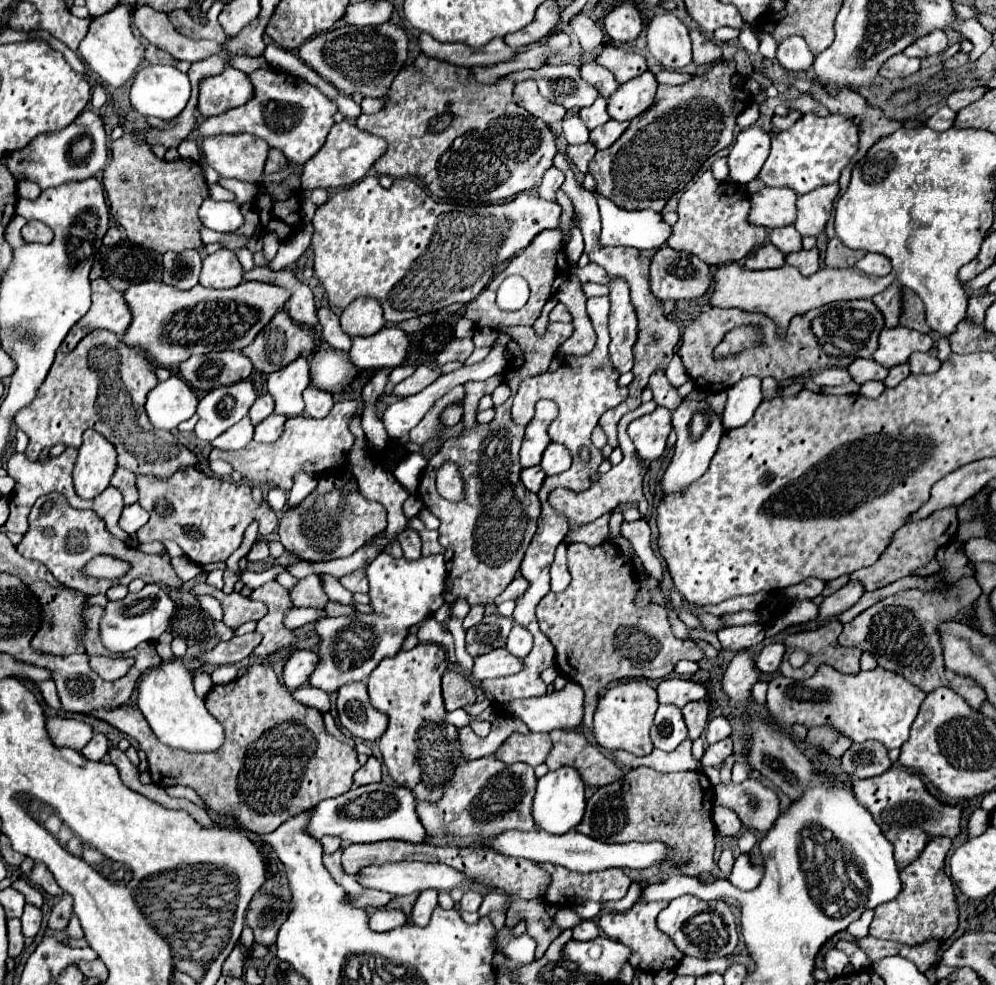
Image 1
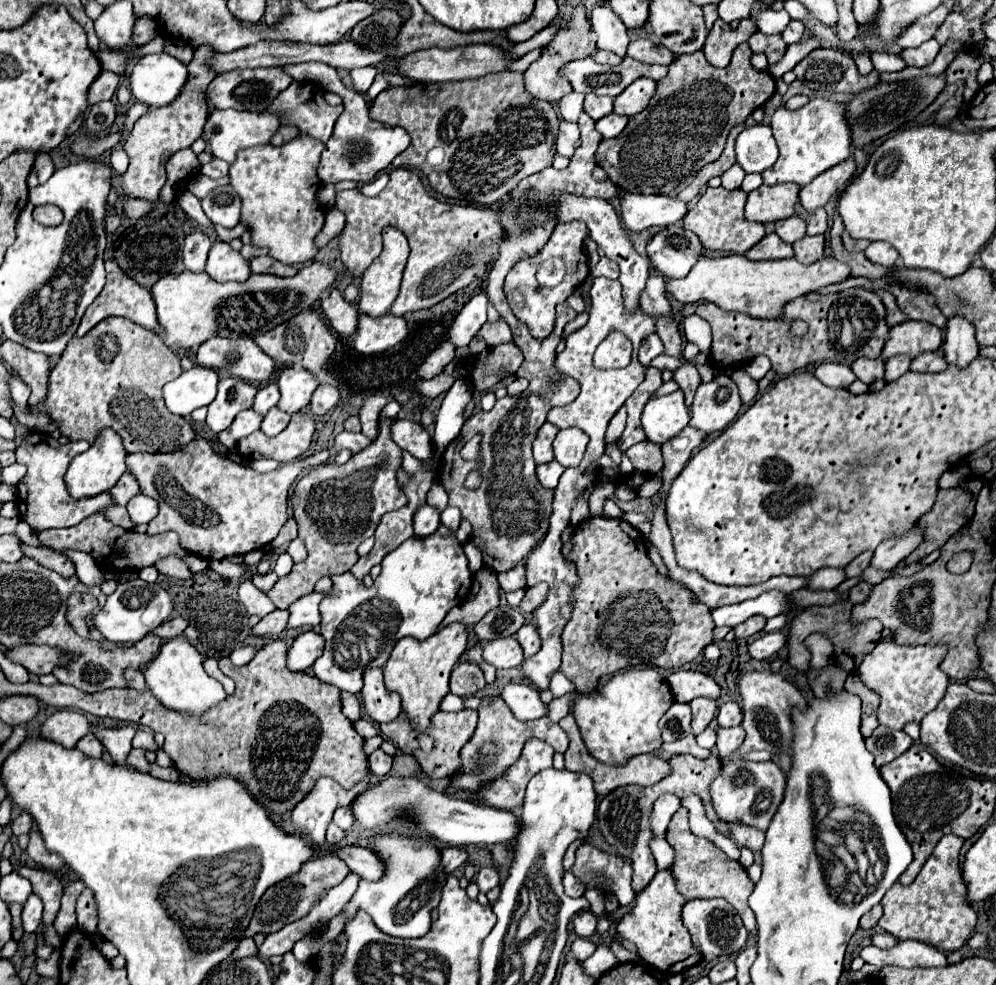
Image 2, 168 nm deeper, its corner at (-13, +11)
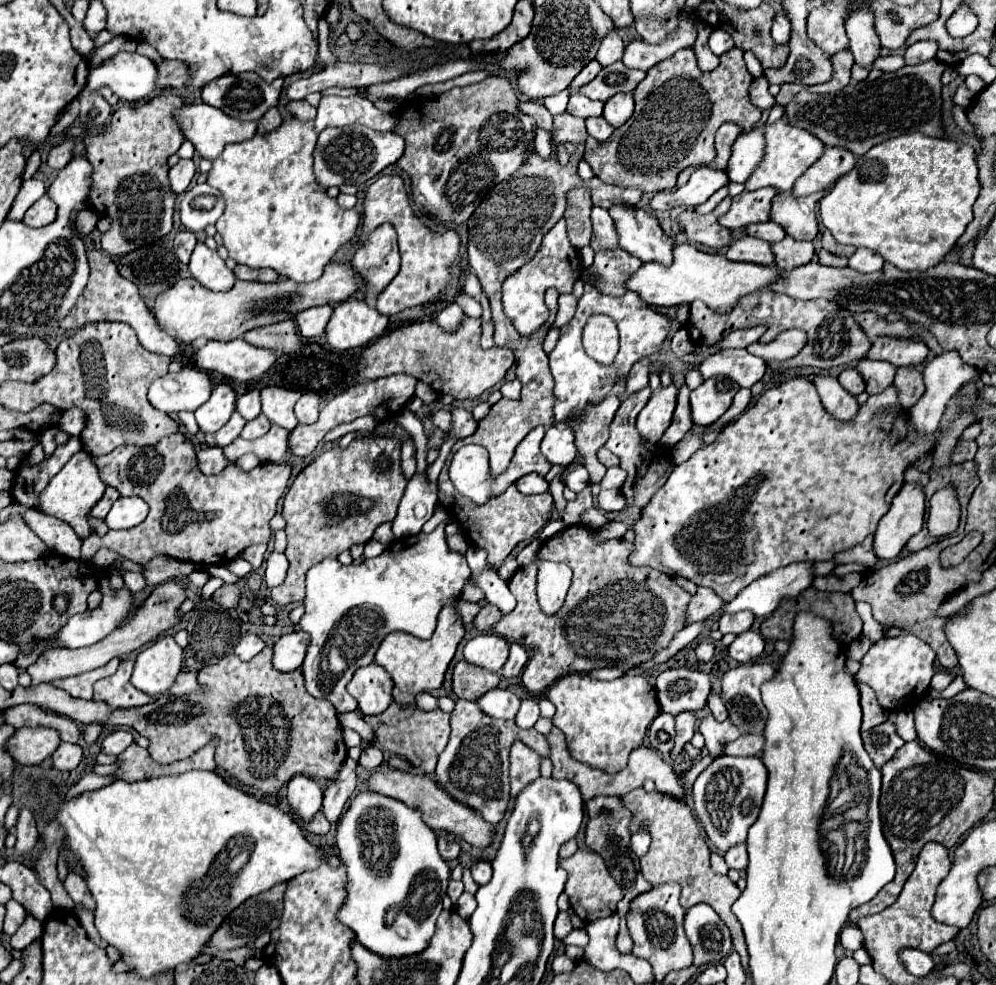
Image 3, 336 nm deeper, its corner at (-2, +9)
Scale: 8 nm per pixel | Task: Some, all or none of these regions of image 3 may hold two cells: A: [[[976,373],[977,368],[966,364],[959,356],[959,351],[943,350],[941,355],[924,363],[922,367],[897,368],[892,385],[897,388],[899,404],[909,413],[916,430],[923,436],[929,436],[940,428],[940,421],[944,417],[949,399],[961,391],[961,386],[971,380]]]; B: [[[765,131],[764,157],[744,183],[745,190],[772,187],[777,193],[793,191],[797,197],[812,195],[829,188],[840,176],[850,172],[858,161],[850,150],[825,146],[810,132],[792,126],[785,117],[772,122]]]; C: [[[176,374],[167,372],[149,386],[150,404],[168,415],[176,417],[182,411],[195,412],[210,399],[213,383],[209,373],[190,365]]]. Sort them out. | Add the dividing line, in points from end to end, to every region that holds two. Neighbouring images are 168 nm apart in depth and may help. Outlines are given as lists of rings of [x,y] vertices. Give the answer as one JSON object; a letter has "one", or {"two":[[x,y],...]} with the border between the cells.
{"A":{"two":[[922,367],[923,393],[908,411]]},"B":{"two":[[825,146],[817,160],[793,184],[793,190]]},"C":"one"}

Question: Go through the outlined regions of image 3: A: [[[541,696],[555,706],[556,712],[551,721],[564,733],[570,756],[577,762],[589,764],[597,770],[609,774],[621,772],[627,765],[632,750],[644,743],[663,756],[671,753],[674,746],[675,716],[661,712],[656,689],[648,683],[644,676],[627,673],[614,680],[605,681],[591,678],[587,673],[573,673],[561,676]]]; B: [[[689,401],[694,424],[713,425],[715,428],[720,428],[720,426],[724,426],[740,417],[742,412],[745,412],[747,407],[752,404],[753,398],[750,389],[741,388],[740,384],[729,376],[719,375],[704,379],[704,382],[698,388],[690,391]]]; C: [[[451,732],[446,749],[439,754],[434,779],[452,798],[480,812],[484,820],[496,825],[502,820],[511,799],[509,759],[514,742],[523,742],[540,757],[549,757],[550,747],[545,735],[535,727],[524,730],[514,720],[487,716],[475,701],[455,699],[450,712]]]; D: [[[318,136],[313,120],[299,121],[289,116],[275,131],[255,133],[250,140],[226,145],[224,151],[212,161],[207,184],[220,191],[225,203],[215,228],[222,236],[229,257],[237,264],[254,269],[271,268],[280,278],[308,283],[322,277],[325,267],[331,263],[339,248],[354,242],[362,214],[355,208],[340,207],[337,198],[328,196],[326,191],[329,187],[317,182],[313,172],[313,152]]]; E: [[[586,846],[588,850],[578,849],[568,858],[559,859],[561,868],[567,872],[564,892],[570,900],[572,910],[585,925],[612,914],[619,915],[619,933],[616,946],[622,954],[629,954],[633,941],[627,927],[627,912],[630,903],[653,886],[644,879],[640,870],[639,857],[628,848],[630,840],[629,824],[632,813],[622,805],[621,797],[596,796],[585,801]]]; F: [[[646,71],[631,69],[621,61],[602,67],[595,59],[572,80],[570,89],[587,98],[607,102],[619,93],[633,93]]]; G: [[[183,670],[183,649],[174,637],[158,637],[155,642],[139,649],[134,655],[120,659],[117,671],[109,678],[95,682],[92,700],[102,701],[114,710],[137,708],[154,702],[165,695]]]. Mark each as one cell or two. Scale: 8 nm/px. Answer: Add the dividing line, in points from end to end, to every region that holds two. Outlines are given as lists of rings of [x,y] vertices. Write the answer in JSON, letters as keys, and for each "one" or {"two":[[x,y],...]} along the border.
{"A":{"two":[[661,712],[647,726],[644,735],[645,742]]},"B":{"two":[[740,387],[725,412],[712,424]]},"C":"one","D":"one","E":{"two":[[588,850],[595,851],[602,858],[609,874],[622,892],[615,913]]},"F":{"two":[[602,67],[587,84],[579,86],[575,91]]},"G":{"two":[[134,655],[129,681],[141,691],[150,695],[160,695]]}}

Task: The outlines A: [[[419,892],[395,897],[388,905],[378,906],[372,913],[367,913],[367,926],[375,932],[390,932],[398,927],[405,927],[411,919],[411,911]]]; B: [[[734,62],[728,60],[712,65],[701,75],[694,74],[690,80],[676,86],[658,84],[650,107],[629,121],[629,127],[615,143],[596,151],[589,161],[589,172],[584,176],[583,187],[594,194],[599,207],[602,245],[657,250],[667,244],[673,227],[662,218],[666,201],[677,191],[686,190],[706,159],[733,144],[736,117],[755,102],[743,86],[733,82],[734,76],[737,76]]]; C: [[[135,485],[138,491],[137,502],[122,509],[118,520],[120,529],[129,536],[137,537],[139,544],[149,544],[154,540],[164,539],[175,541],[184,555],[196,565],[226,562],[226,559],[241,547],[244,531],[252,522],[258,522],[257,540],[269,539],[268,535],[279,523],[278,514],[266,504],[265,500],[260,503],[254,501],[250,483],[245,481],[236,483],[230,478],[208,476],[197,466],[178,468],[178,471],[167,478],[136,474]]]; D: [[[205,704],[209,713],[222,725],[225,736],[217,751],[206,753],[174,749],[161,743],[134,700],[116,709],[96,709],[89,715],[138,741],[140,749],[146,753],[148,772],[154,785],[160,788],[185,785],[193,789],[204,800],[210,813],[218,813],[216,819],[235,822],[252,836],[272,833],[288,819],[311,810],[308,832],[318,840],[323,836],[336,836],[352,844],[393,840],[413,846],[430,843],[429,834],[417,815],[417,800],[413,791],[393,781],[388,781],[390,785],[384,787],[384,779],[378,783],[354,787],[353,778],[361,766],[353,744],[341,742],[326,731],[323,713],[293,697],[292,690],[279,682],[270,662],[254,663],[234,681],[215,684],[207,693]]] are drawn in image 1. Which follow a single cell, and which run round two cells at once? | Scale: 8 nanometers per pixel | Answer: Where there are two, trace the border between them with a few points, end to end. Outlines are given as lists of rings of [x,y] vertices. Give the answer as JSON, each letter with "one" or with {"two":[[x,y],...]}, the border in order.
{"A":{"two":[[383,908],[397,907],[409,919]]},"B":{"two":[[589,172],[596,183],[596,190],[622,208],[630,210],[650,208],[660,212]]},"C":{"two":[[137,501],[148,514],[148,520],[135,535]]},"D":{"two":[[353,787],[337,796],[324,798],[312,810]]}}

